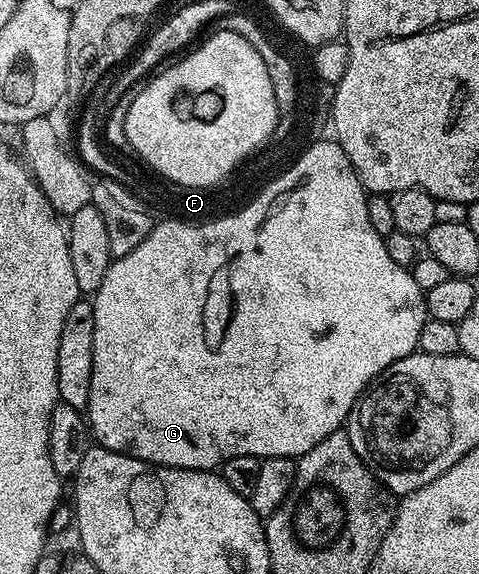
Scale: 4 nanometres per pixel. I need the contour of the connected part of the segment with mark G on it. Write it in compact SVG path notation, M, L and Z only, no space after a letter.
M337 141L316 144L313 142L307 153L307 160L301 162L300 167L291 176L282 178L275 186L270 187L270 191L266 190L266 195L262 195L262 199L258 199L258 203L254 203L254 207L250 207L242 217L226 219L223 223L214 223L214 227L182 227L182 223L166 223L166 227L158 227L158 231L154 231L154 235L144 237L144 241L140 241L140 245L136 245L136 249L132 249L132 253L114 259L107 272L104 273L104 281L101 282L98 291L92 295L95 311L95 352L92 356L91 392L88 395L84 414L88 420L90 434L96 440L97 446L106 447L109 451L119 451L122 455L130 455L145 463L157 463L159 467L214 471L221 468L226 460L241 455L254 455L260 460L275 459L276 457L294 459L308 453L308 449L320 445L320 441L324 441L324 437L328 437L328 433L339 430L345 424L346 418L350 416L352 405L359 399L363 391L396 361L418 351L420 329L424 329L428 318L426 296L416 285L413 274L407 268L396 265L396 261L392 261L392 256L386 248L385 238L372 229L372 221L368 218L367 198L368 192L362 186L362 182L358 180L354 166L348 161L342 146Z

